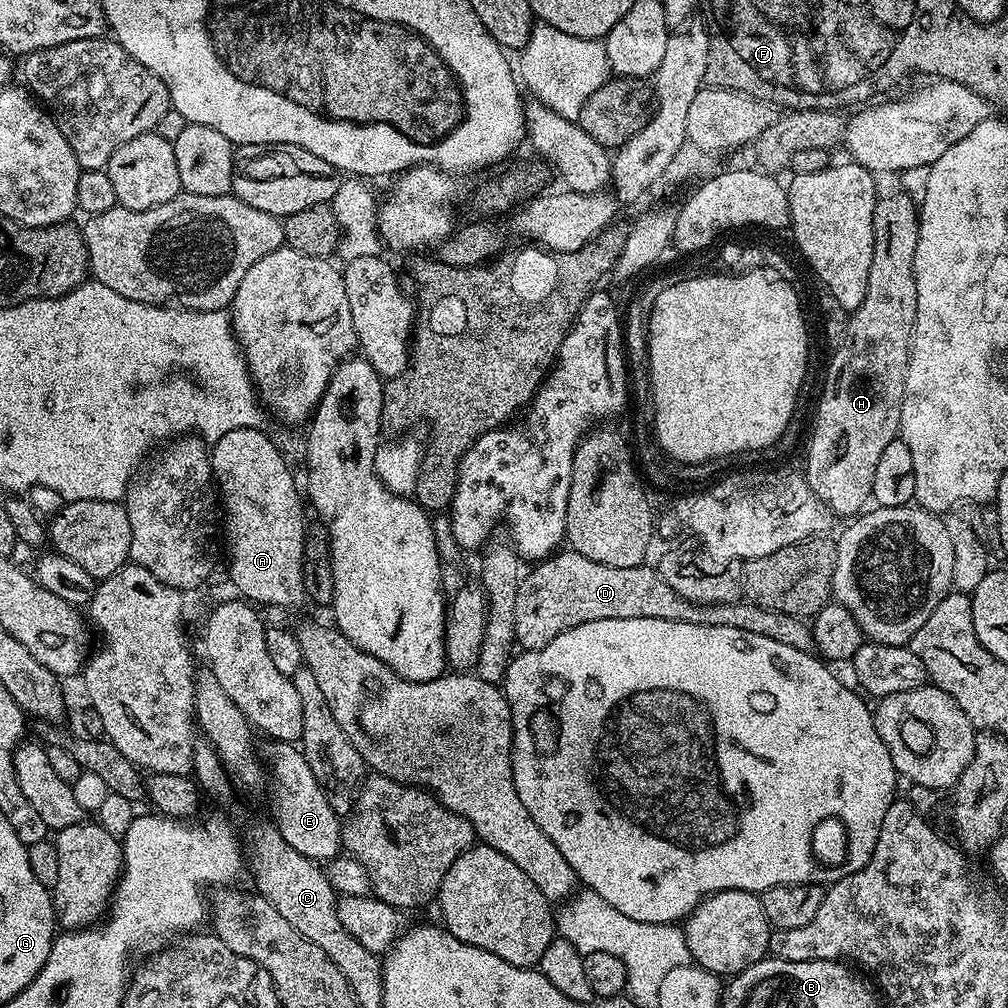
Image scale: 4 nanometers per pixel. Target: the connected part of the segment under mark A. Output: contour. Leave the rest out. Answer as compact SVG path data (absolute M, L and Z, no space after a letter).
M239 427L224 434L210 448L212 475L220 495L222 526L226 528L228 574L243 599L254 604L298 608L307 601L304 582L306 519L302 494L294 476L273 440L260 428Z

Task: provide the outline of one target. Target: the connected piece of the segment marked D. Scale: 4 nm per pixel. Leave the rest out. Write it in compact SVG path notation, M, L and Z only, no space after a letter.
M571 550L557 551L539 561L525 571L518 586L518 598L514 598L514 630L517 645L521 649L533 652L554 642L558 634L574 626L582 626L582 622L598 622L606 618L666 618L670 622L694 622L698 626L734 626L734 630L746 630L746 634L762 634L762 638L774 638L774 642L794 646L794 650L803 652L812 652L816 647L812 637L812 625L807 619L790 614L778 614L774 610L766 610L757 604L740 600L729 604L699 604L678 594L678 590L674 590L674 586L670 586L670 582L662 578L655 567L648 567L644 564L629 568L602 566L602 562L590 562L590 558Z

